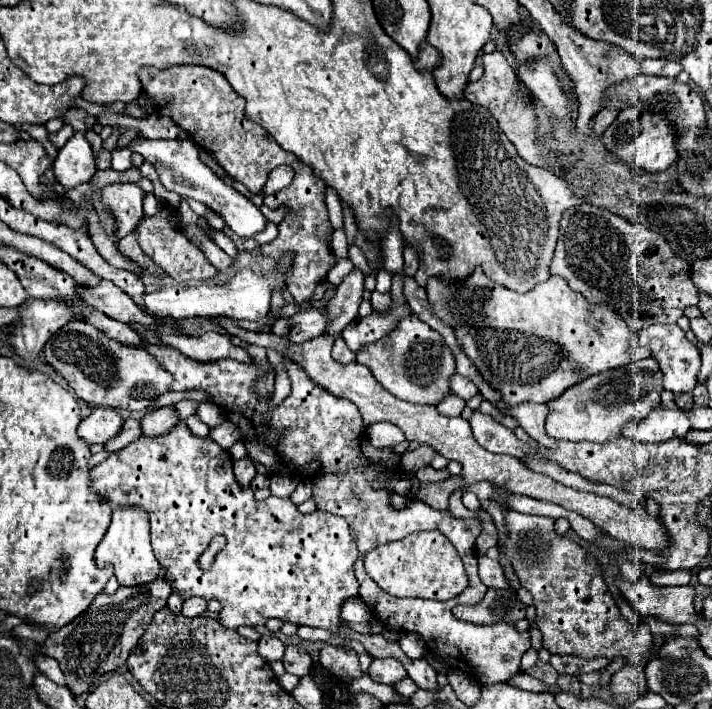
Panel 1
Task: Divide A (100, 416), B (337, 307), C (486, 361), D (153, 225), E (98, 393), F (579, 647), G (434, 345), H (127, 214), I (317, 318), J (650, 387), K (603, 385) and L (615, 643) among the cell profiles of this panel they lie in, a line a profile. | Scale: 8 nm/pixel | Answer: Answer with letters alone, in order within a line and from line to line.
A
B
C
D
E
F L
G
H
I
J K

